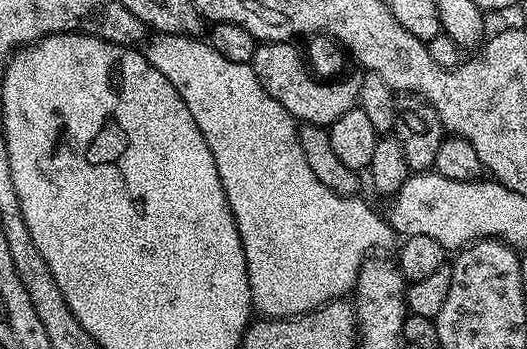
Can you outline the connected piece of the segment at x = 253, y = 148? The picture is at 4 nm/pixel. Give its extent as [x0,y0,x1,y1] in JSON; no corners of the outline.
[146,33,398,319]

